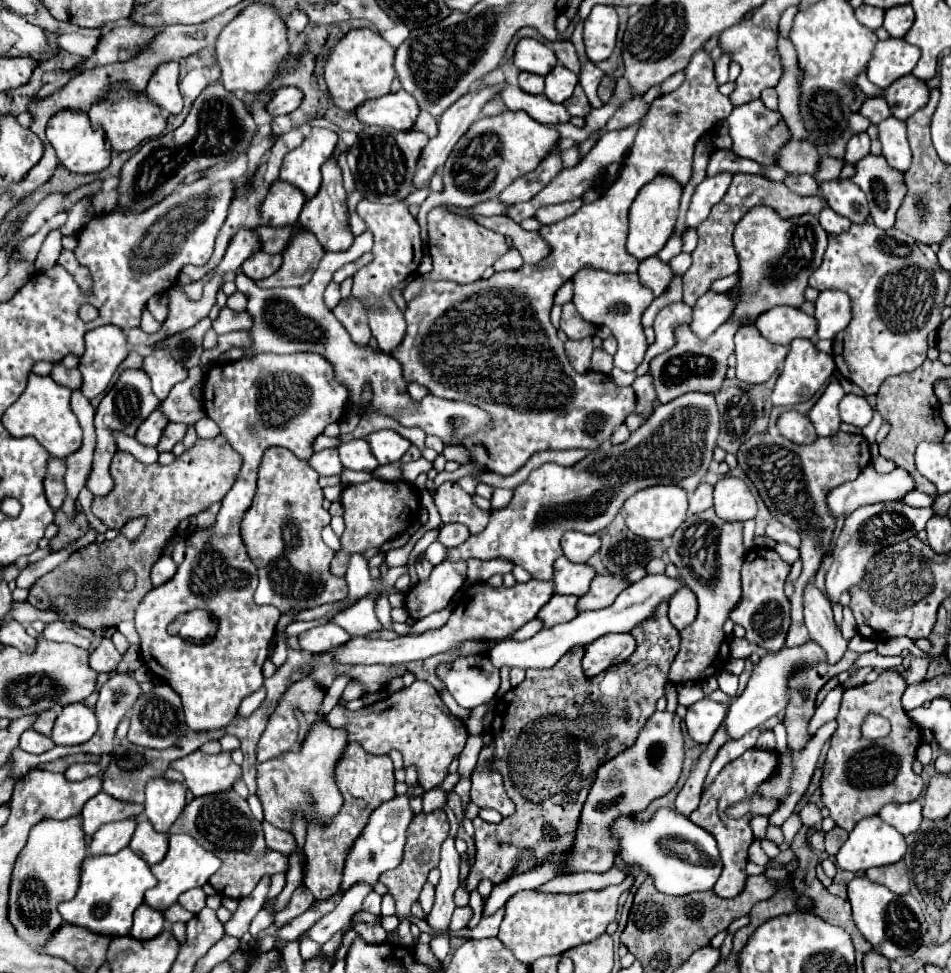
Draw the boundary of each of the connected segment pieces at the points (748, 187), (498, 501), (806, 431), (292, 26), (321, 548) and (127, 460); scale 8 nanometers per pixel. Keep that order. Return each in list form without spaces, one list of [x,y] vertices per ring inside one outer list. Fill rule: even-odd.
[[[736,174],[732,178],[732,184],[726,192],[726,196],[722,198],[720,204],[716,204],[710,212],[710,216],[706,218],[706,222],[700,224],[698,228],[698,246],[692,252],[692,260],[694,264],[690,266],[690,270],[682,276],[682,288],[684,288],[684,298],[682,302],[686,302],[690,308],[694,308],[696,300],[700,296],[704,296],[704,292],[710,290],[712,282],[730,274],[736,274],[740,264],[738,264],[738,256],[734,252],[732,246],[732,234],[734,234],[734,226],[740,222],[740,218],[754,206],[770,206],[774,208],[780,218],[796,218],[800,214],[814,214],[818,216],[820,210],[826,206],[822,196],[810,196],[810,198],[800,198],[794,192],[790,192],[786,188],[786,184],[762,178],[762,176],[752,176],[752,174]]]
[[[494,488],[494,496],[492,496],[492,508],[494,510],[500,510],[502,506],[508,504],[508,500],[512,500],[512,494],[510,490],[502,490],[502,488]]]
[[[788,410],[788,412],[780,414],[776,426],[784,438],[788,438],[790,442],[796,442],[796,444],[812,444],[818,438],[812,422],[798,410]]]
[[[294,10],[292,14],[286,16],[284,22],[286,22],[288,32],[292,32],[292,34],[300,34],[300,32],[308,26],[308,16],[306,16],[304,12],[300,12],[300,10]]]
[[[268,448],[260,466],[258,492],[252,508],[244,514],[242,520],[242,538],[248,548],[252,562],[258,568],[260,584],[254,594],[256,604],[276,606],[282,614],[300,612],[308,608],[316,608],[322,604],[340,602],[346,598],[346,580],[334,576],[330,572],[330,562],[334,558],[334,550],[330,550],[322,540],[322,528],[330,524],[330,514],[322,508],[322,488],[318,484],[318,474],[306,460],[296,458],[286,448]]]
[[[216,436],[212,440],[198,440],[192,450],[186,450],[168,466],[146,466],[138,462],[132,454],[118,452],[110,466],[110,474],[116,486],[112,494],[104,498],[94,498],[92,512],[106,524],[106,528],[114,530],[120,530],[132,518],[144,516],[144,532],[134,542],[128,538],[124,538],[124,542],[106,540],[102,544],[94,542],[78,550],[78,554],[72,554],[64,564],[42,576],[30,588],[28,602],[38,610],[54,608],[58,620],[88,630],[110,628],[118,626],[122,620],[132,620],[134,610],[142,602],[144,594],[154,588],[150,582],[150,570],[154,562],[162,556],[164,546],[174,538],[180,522],[188,516],[196,516],[208,510],[210,504],[222,500],[236,482],[240,466],[240,454],[226,442],[224,436]],[[126,570],[134,570],[136,574],[136,586],[128,592],[122,590],[118,584],[120,574]]]

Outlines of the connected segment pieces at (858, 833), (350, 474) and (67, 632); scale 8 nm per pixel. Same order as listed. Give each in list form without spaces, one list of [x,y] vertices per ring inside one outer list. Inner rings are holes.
[[[880,816],[864,818],[856,824],[856,828],[850,832],[848,840],[842,844],[842,848],[836,854],[836,866],[840,870],[848,872],[866,872],[868,868],[876,866],[888,866],[898,860],[902,860],[906,854],[906,842],[900,832],[896,832],[890,824],[886,824]]]
[[[344,470],[342,472],[342,486],[352,486],[352,484],[362,484],[372,478],[370,472],[354,472],[354,470]]]
[[[56,622],[56,624],[48,624],[46,630],[44,630],[44,638],[46,640],[52,640],[52,642],[70,642],[78,648],[88,648],[90,646],[90,640],[78,636],[72,628],[68,628],[66,624],[62,622]]]

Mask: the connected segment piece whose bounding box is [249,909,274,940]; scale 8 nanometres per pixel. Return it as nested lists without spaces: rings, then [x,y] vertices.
[[[262,909],[251,922],[249,932],[257,940],[258,934],[271,924],[274,924],[274,916]]]

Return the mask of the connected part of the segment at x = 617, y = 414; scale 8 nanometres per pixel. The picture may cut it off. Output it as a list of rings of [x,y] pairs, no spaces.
[[[702,48],[698,50],[688,68],[684,70],[686,78],[676,92],[666,94],[664,98],[656,98],[640,122],[634,146],[628,154],[628,160],[622,164],[622,176],[606,190],[602,198],[592,204],[584,204],[576,214],[542,226],[540,234],[550,244],[550,268],[542,264],[530,266],[524,264],[516,272],[496,272],[488,280],[476,280],[472,284],[456,284],[448,280],[424,280],[420,294],[406,304],[404,320],[406,320],[406,336],[398,348],[390,354],[402,364],[404,380],[416,382],[424,386],[430,394],[438,398],[472,402],[488,412],[490,422],[484,430],[462,438],[462,446],[468,452],[470,464],[478,470],[494,472],[500,476],[510,476],[520,470],[526,460],[540,450],[570,450],[570,448],[586,448],[596,450],[606,440],[610,440],[616,426],[620,426],[626,416],[636,406],[634,390],[620,388],[608,374],[586,372],[578,374],[564,352],[564,344],[556,336],[556,328],[550,324],[550,308],[556,290],[572,280],[582,268],[596,268],[610,274],[628,274],[638,270],[638,262],[628,256],[624,250],[626,234],[628,234],[628,208],[634,202],[636,194],[642,186],[652,182],[652,178],[670,176],[682,188],[692,178],[692,156],[694,146],[700,138],[716,132],[716,122],[722,122],[732,112],[732,102],[728,96],[718,92],[718,84],[714,78],[714,64],[710,54]]]

